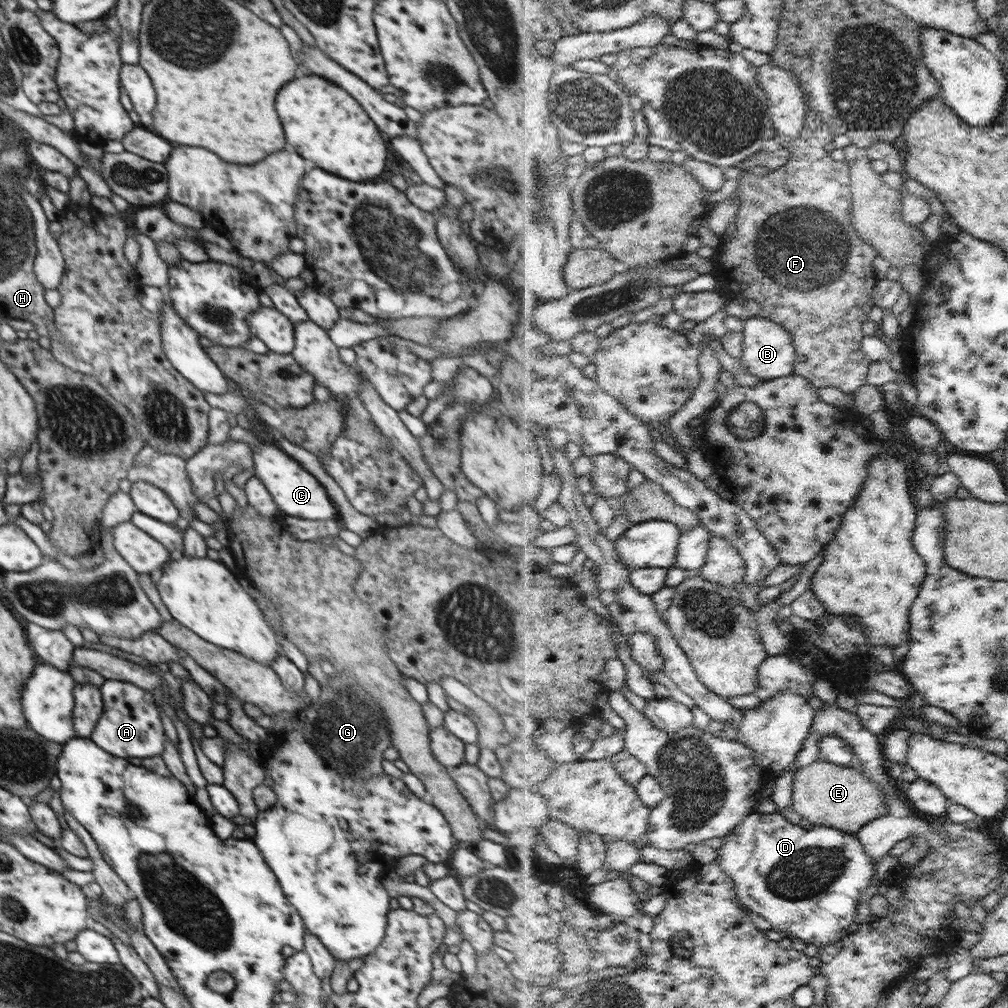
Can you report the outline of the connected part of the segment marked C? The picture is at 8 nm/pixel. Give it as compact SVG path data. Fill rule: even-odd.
M240 426L228 431L228 441L253 444L252 458L255 477L259 478L268 489L277 508L283 510L288 516L305 518L306 520L338 519L337 508L326 489L316 480L315 476L304 470L298 461L286 455L277 443L256 442L256 438Z

